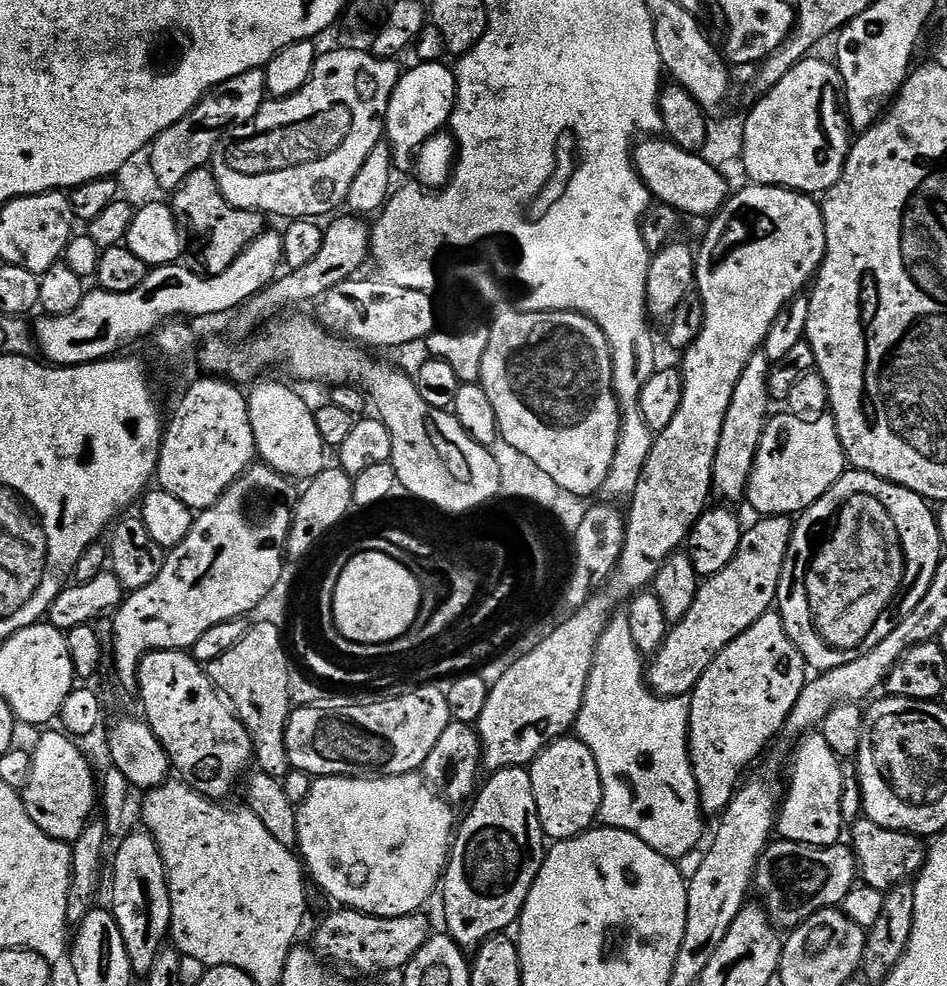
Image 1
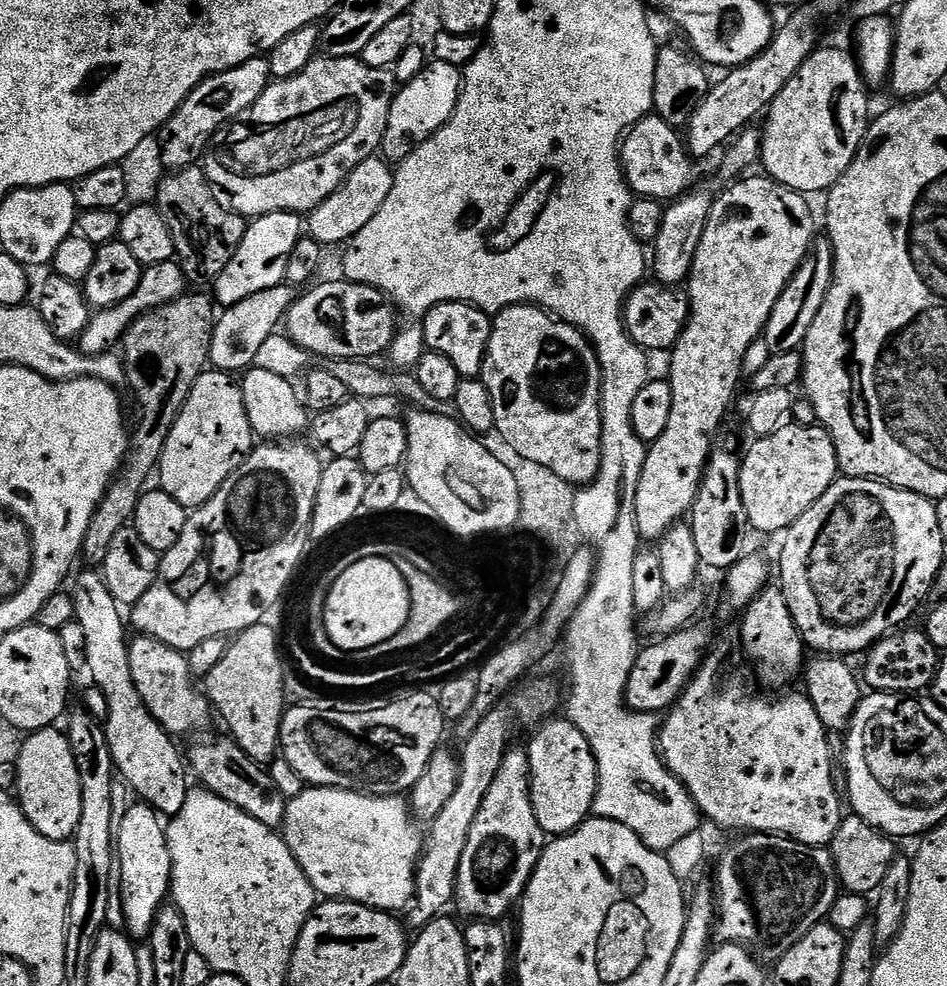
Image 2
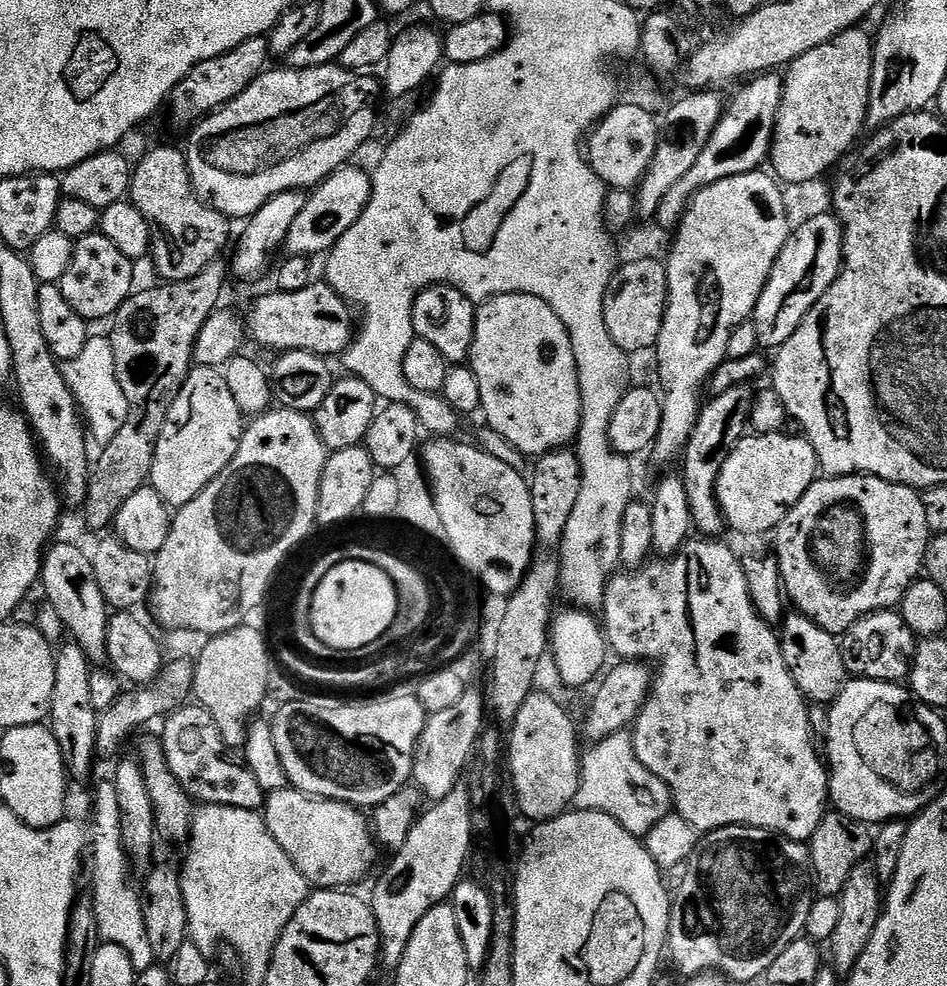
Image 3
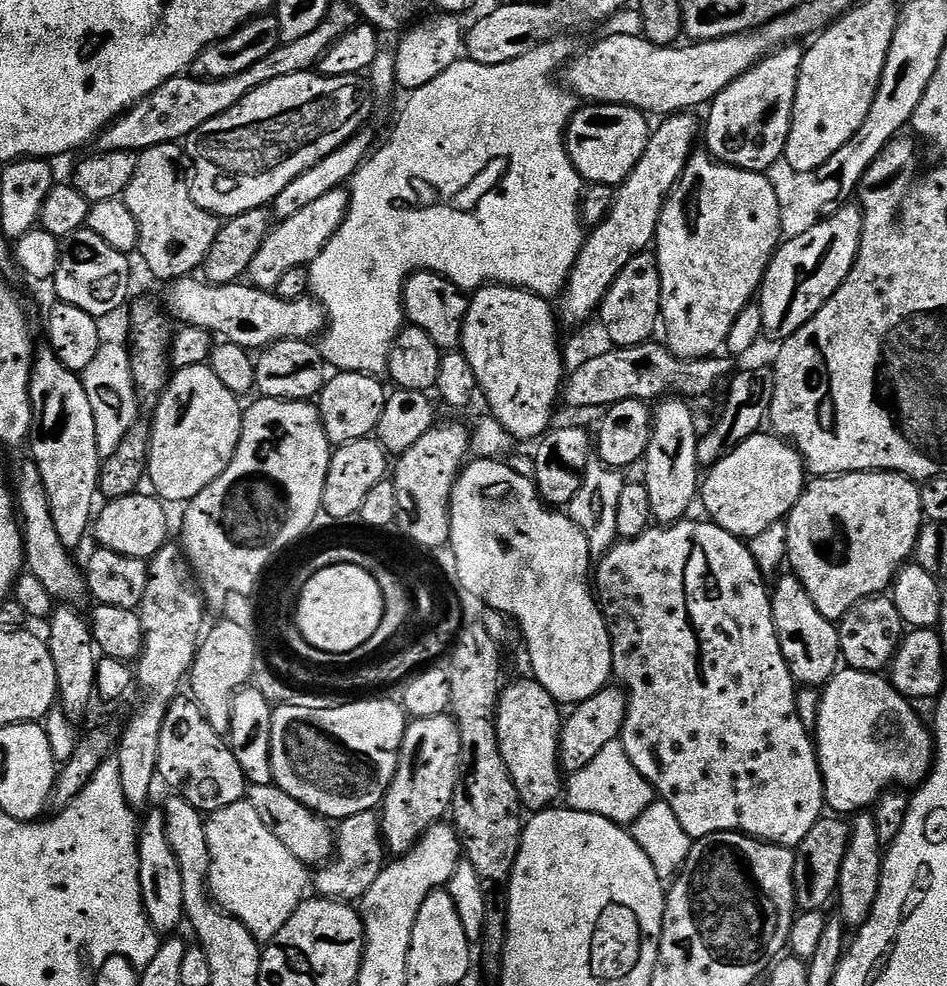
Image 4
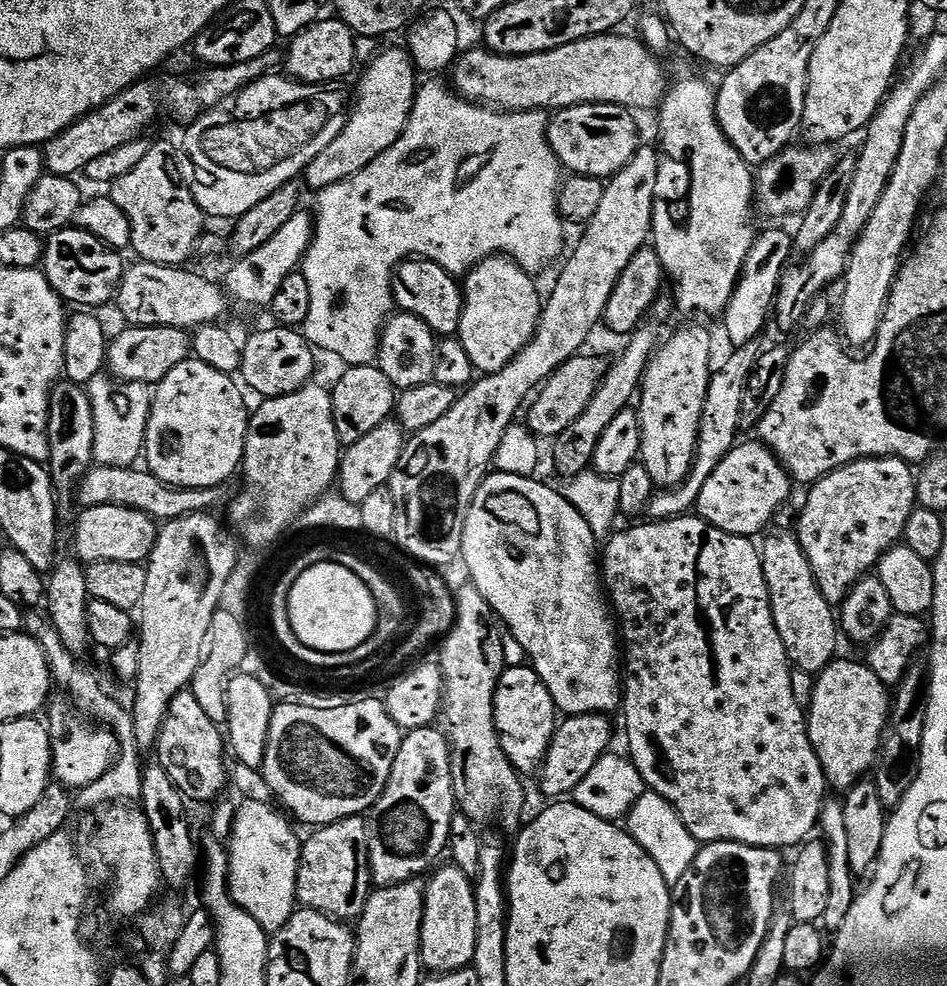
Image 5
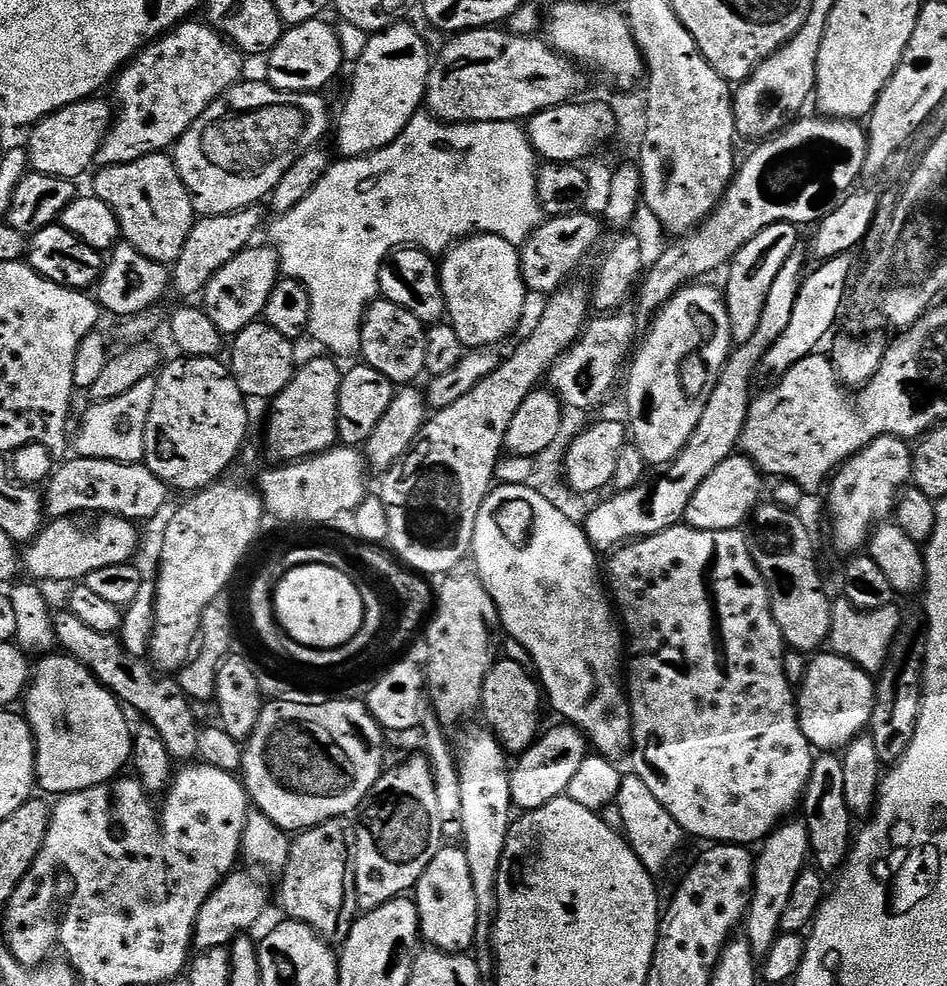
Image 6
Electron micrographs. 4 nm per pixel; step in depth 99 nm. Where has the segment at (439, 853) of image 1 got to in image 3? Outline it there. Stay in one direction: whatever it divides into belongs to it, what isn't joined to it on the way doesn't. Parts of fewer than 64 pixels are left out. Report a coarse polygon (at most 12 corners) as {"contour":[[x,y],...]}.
{"contour":[[267,793],[274,842],[317,889],[347,889],[378,845],[363,811]]}

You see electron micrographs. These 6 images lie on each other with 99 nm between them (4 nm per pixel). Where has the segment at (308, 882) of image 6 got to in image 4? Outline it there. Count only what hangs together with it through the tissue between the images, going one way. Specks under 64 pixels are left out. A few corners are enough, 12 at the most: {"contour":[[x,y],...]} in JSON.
{"contour":[[375,811],[339,821],[321,897],[359,901],[384,869]]}

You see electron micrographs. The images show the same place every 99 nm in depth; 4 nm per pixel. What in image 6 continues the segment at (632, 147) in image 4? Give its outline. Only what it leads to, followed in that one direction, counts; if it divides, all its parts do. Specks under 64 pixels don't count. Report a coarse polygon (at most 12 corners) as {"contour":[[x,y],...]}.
{"contour":[[605,101],[569,102],[526,122],[547,163],[579,163],[617,133]]}

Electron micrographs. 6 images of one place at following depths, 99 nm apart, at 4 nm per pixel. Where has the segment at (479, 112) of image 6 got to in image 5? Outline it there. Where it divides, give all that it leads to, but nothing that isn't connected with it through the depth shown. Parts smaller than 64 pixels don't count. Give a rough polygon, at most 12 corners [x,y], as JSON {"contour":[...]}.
{"contour":[[632,36],[529,56],[461,51],[451,91],[538,112],[655,109],[661,57]]}

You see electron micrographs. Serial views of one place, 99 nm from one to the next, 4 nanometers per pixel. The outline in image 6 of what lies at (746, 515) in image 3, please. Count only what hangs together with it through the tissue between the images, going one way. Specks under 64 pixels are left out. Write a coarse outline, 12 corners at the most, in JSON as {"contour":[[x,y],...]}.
{"contour":[[727,456],[694,490],[683,523],[731,532],[761,503],[762,473]]}

